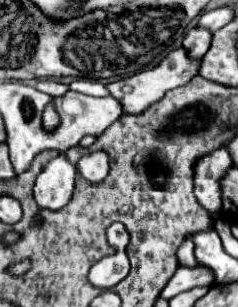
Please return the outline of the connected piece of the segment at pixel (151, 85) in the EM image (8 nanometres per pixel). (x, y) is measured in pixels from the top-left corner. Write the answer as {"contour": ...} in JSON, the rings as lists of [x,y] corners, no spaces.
{"contour":[[[175,49],[171,51],[157,67],[153,69],[145,69],[137,75],[131,75],[131,77],[125,77],[121,81],[115,81],[115,83],[109,83],[107,85],[107,91],[111,97],[115,97],[121,107],[123,107],[123,113],[129,113],[129,115],[139,115],[143,113],[151,103],[159,101],[167,91],[175,89],[175,87],[181,87],[185,85],[191,77],[195,77],[199,71],[199,61],[191,61],[185,53],[185,49]]]}

